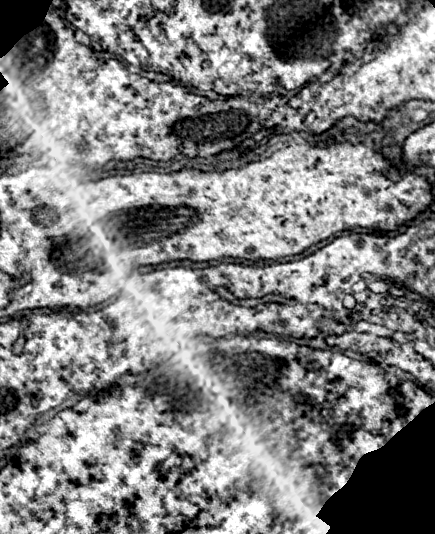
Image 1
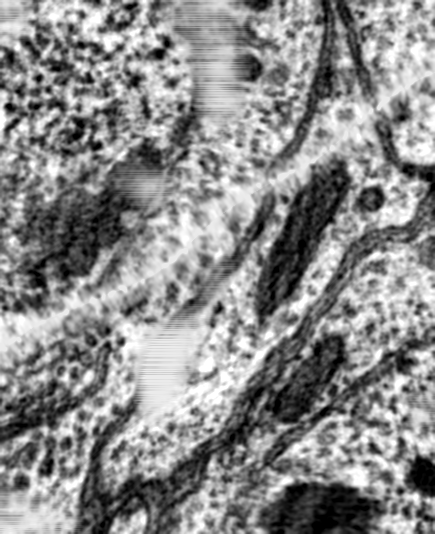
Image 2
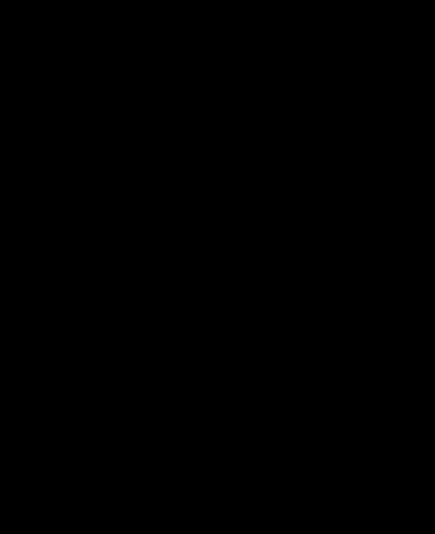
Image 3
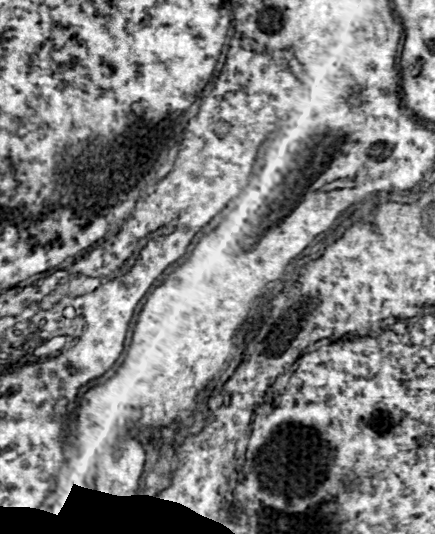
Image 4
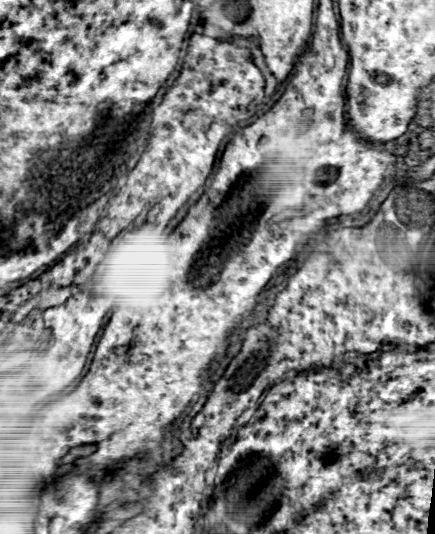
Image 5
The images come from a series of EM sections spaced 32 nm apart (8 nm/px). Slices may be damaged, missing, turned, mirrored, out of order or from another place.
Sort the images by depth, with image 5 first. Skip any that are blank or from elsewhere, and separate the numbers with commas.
5, 4, 1, 2

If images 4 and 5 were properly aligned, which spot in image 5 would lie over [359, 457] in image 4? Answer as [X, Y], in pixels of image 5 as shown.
[306, 489]

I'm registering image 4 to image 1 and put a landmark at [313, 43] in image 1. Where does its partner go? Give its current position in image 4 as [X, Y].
[273, 460]

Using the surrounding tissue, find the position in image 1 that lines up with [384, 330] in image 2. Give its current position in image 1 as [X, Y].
[131, 95]

